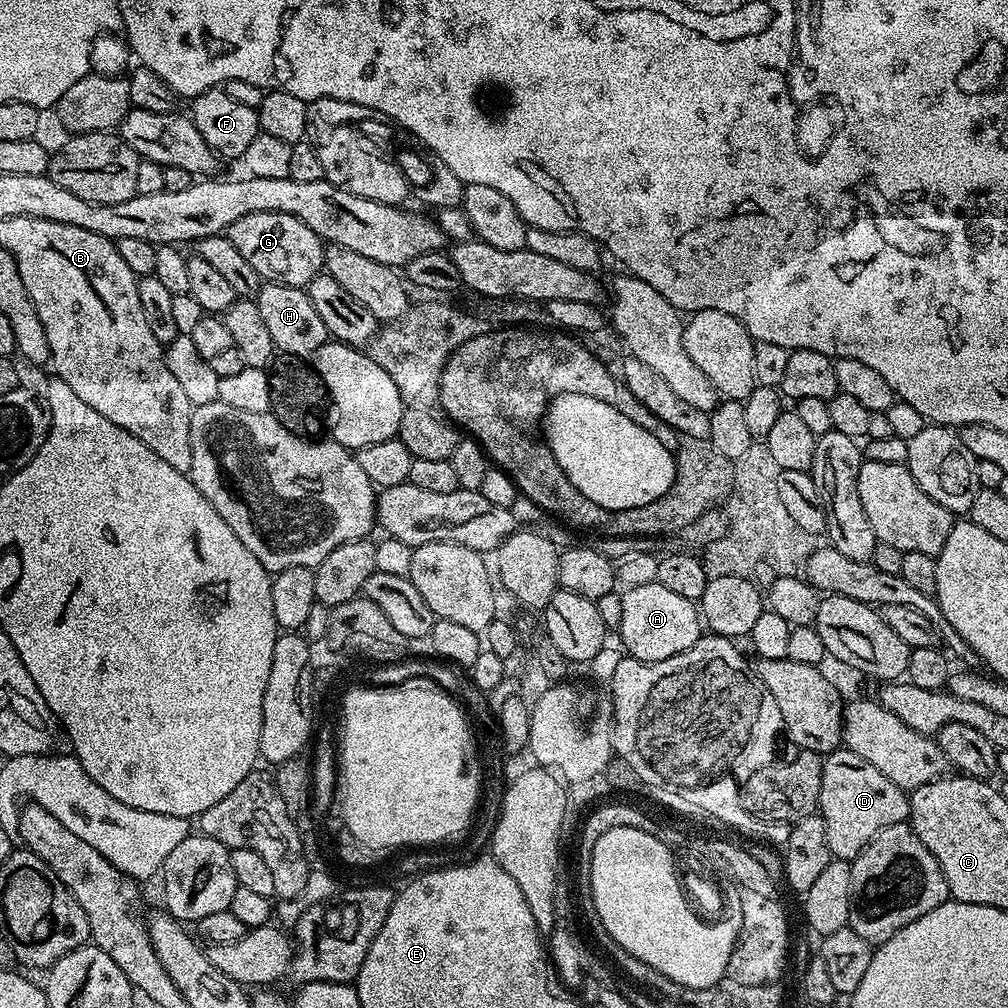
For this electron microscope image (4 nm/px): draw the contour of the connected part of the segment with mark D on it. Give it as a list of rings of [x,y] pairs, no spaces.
[[[841,746],[823,757],[822,790],[818,815],[826,826],[826,846],[837,860],[855,860],[857,854],[886,826],[902,824],[908,820],[909,793],[894,786],[882,770],[870,766],[866,758],[849,752]]]

